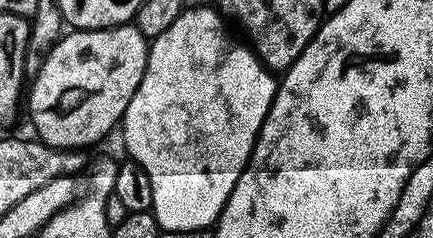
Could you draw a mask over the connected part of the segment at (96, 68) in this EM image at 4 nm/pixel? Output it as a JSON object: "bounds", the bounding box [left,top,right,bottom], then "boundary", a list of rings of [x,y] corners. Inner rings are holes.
{"bounds":[29,23,150,151],"boundary":[[[126,23],[114,29],[79,29],[69,31],[47,55],[43,67],[32,78],[33,90],[29,93],[29,113],[33,116],[36,136],[52,149],[72,151],[85,149],[101,141],[119,122],[131,103],[131,95],[139,87],[149,58],[150,42],[136,27]]]}

